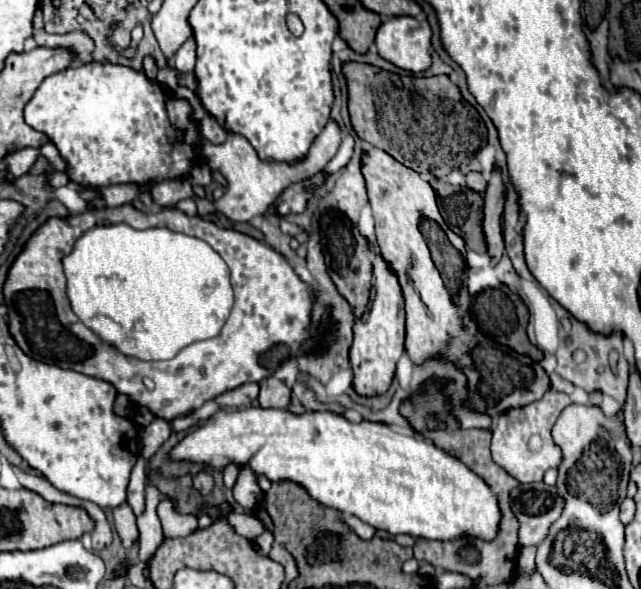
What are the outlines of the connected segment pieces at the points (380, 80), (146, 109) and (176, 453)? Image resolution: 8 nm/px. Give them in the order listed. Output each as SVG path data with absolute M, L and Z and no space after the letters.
M358 62L344 64L344 74L348 80L348 96L350 96L348 110L356 134L364 142L370 142L372 146L388 152L404 166L416 172L424 168L436 178L442 178L448 176L452 170L458 170L464 160L470 160L472 154L480 150L486 138L486 126L478 116L478 112L462 98L460 88L448 76L432 76L432 78L398 76L382 68L370 64L358 64Z
M114 64L70 66L48 76L24 108L26 122L50 136L60 156L68 164L68 176L82 186L112 186L112 184L154 184L172 178L188 176L198 158L198 126L190 118L190 106L184 100L174 100L164 86L150 82L142 72Z
M220 408L214 418L210 418L196 432L188 434L172 452L174 460L204 462L212 468L222 470L226 464L236 462L250 466L256 474L266 474L268 480L292 480L300 482L316 498L330 508L340 512L350 512L364 520L366 524L386 530L392 536L410 534L414 538L426 540L458 540L458 538L478 538L494 540L500 532L500 506L492 488L474 474L464 462L446 454L430 440L418 440L414 436L404 436L388 428L386 424L374 422L348 422L346 418L332 412L312 412L312 414L290 414L286 410L264 410L264 408L244 408L226 410Z

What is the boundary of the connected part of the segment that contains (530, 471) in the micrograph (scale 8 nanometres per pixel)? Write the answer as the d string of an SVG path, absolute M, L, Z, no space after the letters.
M550 388L542 400L504 412L492 432L492 460L520 482L540 482L548 468L562 464L562 450L552 440L552 426L570 404L572 398L568 394Z

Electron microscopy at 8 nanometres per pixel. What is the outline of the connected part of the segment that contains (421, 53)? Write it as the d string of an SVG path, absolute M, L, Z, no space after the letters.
M396 16L386 20L376 34L380 56L408 72L424 72L432 66L432 28L426 20Z

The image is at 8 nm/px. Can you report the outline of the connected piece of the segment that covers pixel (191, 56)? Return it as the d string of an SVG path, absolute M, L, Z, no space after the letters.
M188 38L188 42L184 42L184 46L176 52L172 68L178 74L190 74L190 72L194 72L194 62L196 62L196 46L194 46L192 38Z

